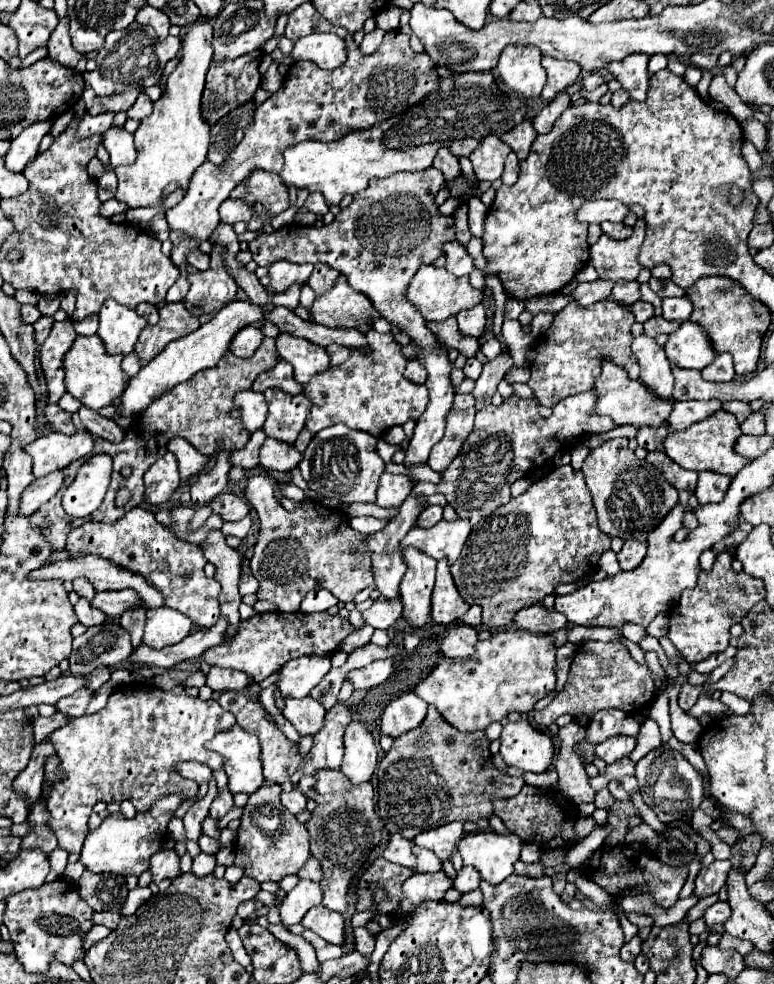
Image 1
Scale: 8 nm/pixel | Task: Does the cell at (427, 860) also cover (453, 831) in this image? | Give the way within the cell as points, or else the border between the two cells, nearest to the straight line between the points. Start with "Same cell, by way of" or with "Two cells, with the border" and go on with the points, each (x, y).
Two cells, with the border (414, 845), (417, 845), (418, 847), (428, 848), (430, 851), (433, 851), (437, 855), (437, 858), (439, 858), (439, 860), (442, 861)

